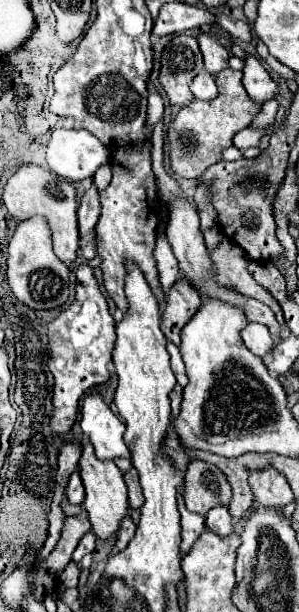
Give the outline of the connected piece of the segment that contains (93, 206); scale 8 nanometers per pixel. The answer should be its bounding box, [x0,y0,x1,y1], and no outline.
[77,185,99,247]

